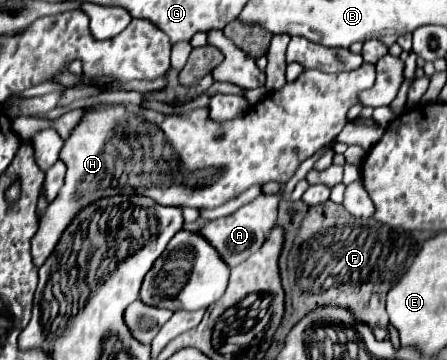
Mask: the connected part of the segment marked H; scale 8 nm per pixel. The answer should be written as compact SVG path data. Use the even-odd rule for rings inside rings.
M362 63L356 71L328 75L322 71L304 71L296 81L286 83L282 89L266 95L258 105L250 107L244 117L216 123L210 119L206 109L196 109L190 115L162 115L140 105L108 105L90 107L90 111L80 121L78 129L64 141L60 159L66 163L66 183L58 197L48 205L40 227L32 237L32 257L34 265L42 267L46 259L56 249L66 225L74 219L78 209L92 205L102 197L112 197L136 189L136 193L146 189L146 197L152 197L160 205L214 209L228 199L244 193L252 185L264 185L268 181L286 183L294 169L308 157L312 157L320 147L330 143L348 123L348 111L358 103L358 93L374 85L376 69L372 63Z

